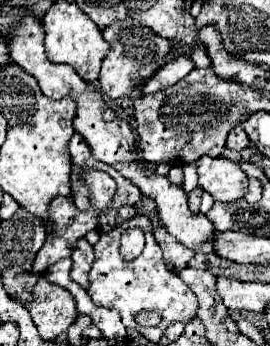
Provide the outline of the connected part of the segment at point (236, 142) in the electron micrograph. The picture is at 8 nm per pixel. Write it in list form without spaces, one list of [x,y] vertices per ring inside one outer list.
[[[235,126],[235,130],[231,130],[231,134],[227,136],[227,148],[231,148],[231,150],[243,150],[243,148],[247,148],[251,142],[249,142],[249,138],[247,138],[247,134],[245,134],[245,130],[241,128],[241,126]]]

